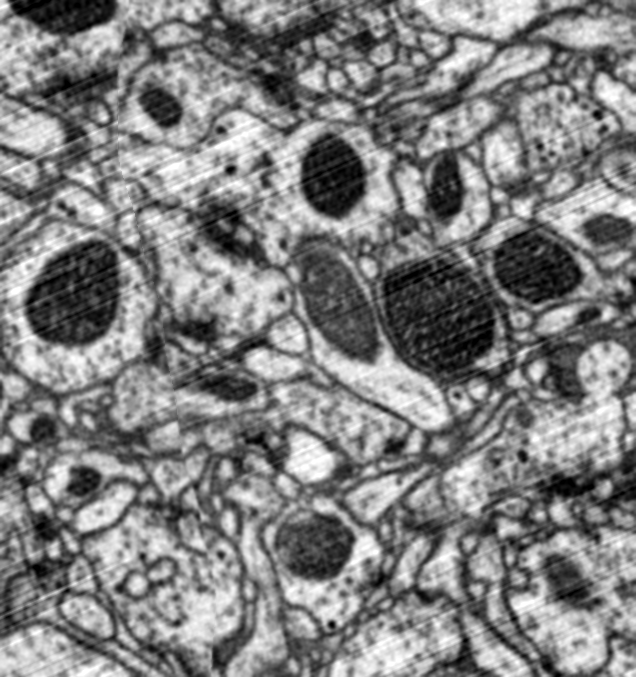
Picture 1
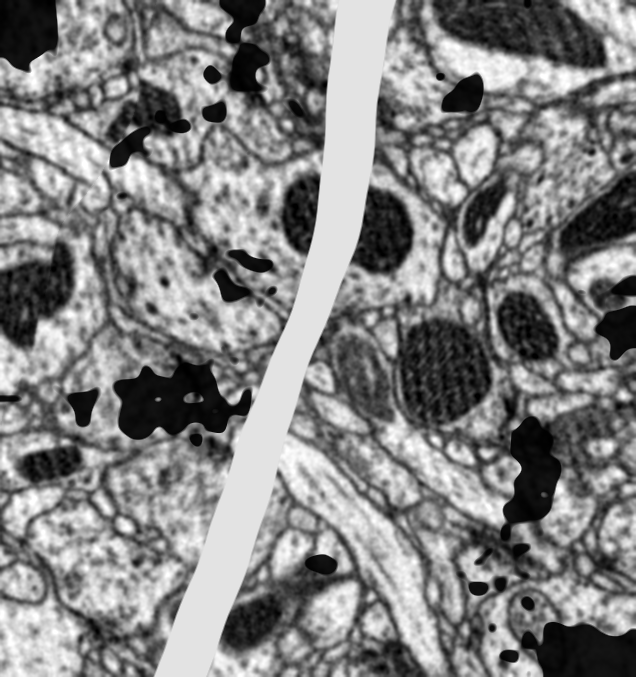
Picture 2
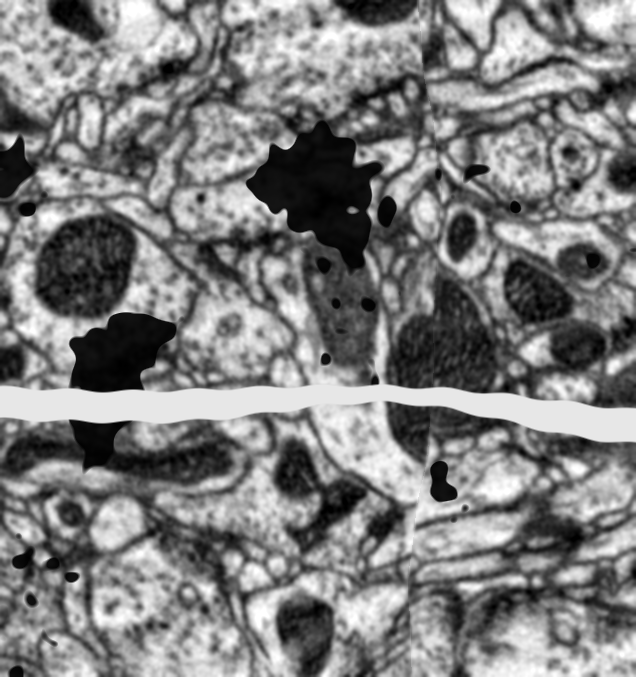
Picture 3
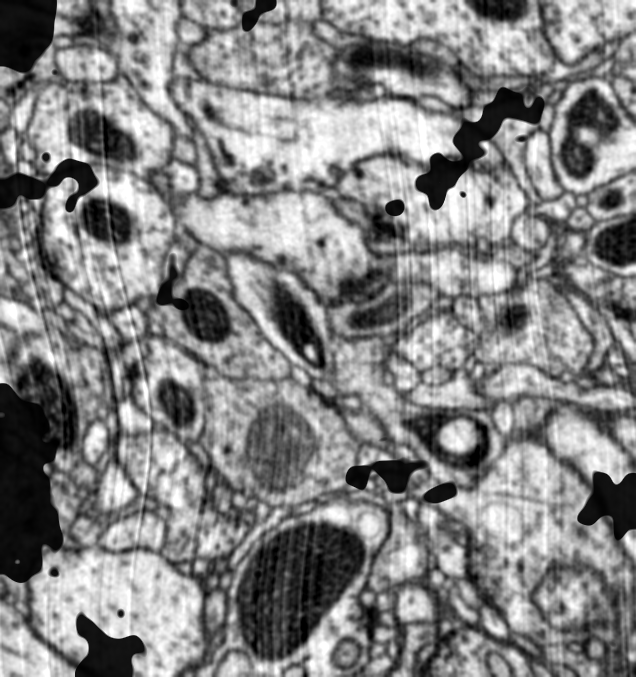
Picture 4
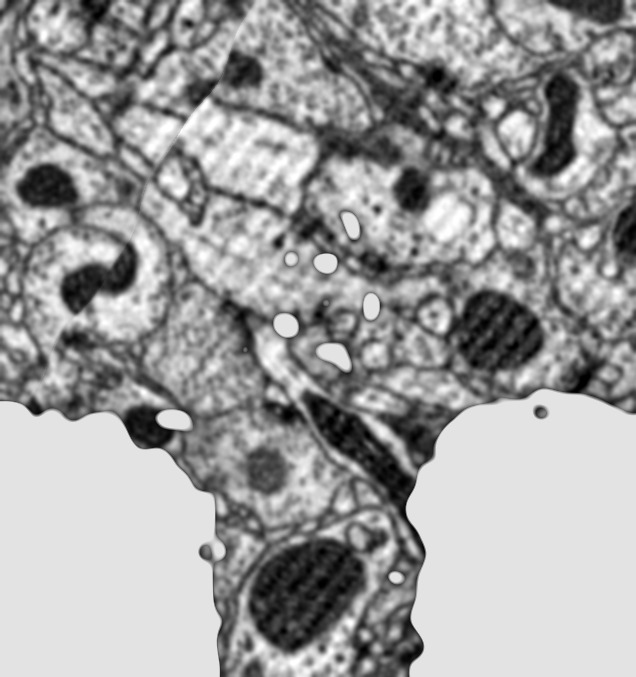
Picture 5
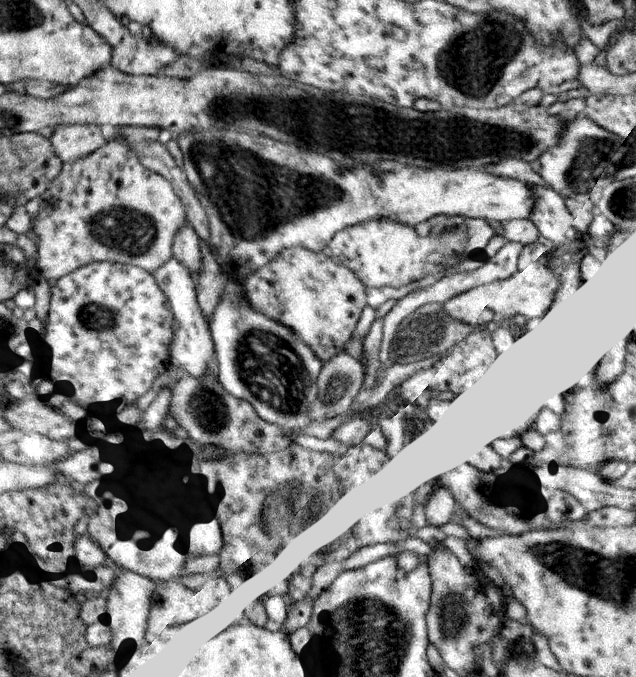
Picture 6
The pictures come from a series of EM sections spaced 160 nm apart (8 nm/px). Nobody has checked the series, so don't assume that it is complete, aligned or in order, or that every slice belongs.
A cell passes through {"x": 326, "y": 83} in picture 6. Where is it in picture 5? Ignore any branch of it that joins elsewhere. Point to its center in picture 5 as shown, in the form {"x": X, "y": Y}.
{"x": 447, "y": 27}

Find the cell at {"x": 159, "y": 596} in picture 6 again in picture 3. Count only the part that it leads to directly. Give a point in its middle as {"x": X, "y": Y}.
{"x": 62, "y": 660}

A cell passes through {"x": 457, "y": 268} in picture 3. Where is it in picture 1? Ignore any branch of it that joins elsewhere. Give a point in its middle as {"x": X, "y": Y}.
{"x": 459, "y": 208}

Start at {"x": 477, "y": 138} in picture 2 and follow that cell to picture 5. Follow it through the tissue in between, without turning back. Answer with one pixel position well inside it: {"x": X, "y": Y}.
{"x": 516, "y": 129}

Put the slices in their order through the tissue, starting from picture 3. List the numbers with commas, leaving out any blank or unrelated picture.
3, 1, 2, 5, 4, 6

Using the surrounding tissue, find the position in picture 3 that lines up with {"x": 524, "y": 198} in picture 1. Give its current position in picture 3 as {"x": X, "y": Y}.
{"x": 526, "y": 221}

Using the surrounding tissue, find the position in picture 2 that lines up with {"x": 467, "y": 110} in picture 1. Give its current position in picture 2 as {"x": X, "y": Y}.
{"x": 494, "y": 162}

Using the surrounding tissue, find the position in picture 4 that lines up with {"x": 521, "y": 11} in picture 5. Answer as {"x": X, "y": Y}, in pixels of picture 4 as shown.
{"x": 546, "y": 19}

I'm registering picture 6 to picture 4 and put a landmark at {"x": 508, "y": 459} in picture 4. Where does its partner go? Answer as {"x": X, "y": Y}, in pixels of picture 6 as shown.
{"x": 572, "y": 532}

